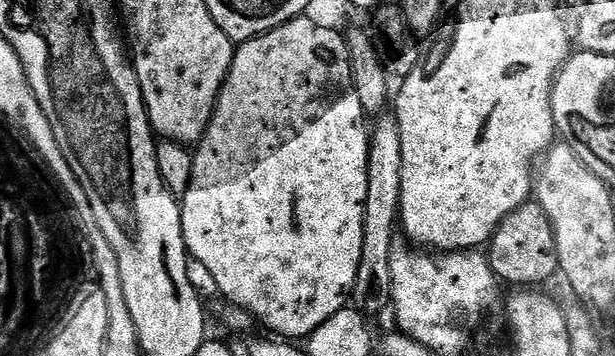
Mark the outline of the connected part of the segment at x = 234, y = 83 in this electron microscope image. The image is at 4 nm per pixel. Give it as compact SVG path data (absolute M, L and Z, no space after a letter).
M296 17L288 25L283 25L280 29L274 29L272 33L265 33L261 37L255 37L251 41L240 44L235 51L235 58L231 64L231 69L227 72L227 82L223 84L223 89L219 93L219 99L215 102L215 114L211 116L211 124L207 126L207 131L203 135L202 141L198 142L194 150L195 166L191 176L191 186L181 197L181 208L183 211L183 238L187 244L187 252L192 258L195 257L207 268L209 276L215 280L215 285L235 304L236 310L250 315L256 322L259 321L267 329L272 329L272 334L278 335L283 339L299 339L295 337L310 338L312 333L317 332L323 324L333 315L337 315L348 304L347 296L352 296L359 280L359 268L361 267L361 255L363 254L363 240L365 239L365 203L367 202L367 192L369 191L369 159L371 158L371 133L369 132L369 121L362 109L361 101L358 99L357 91L354 87L354 75L351 72L350 51L344 34L337 30L330 30L326 27L319 27L311 22L308 17Z

